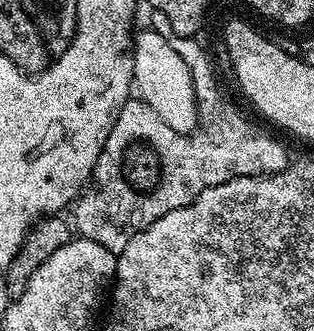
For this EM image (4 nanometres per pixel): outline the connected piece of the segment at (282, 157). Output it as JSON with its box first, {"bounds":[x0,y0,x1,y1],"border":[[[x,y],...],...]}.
{"bounds":[71,98,289,254],"border":[[[131,98],[123,110],[119,110],[115,126],[111,126],[111,134],[97,159],[95,179],[72,205],[71,224],[80,239],[99,242],[99,246],[107,246],[107,250],[120,254],[135,234],[163,218],[163,214],[171,214],[171,210],[193,203],[203,190],[238,180],[241,176],[270,176],[282,172],[289,163],[288,150],[275,137],[260,132],[248,119],[237,120],[237,132],[217,132],[217,144],[213,144],[213,132],[205,132],[205,136],[177,133],[142,99]]]}

